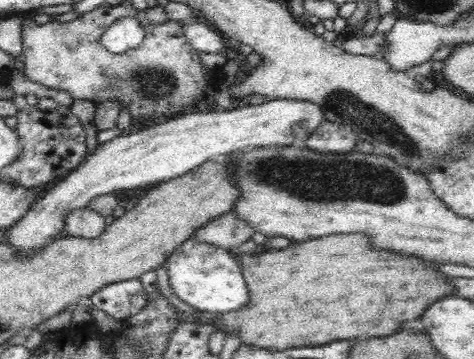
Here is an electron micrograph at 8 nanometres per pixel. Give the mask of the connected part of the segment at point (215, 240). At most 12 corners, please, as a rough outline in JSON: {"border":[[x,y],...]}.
{"border":[[227,212],[192,237],[234,252],[253,234]]}

